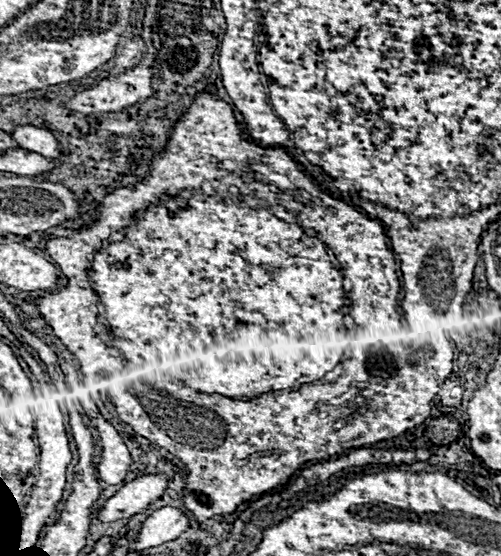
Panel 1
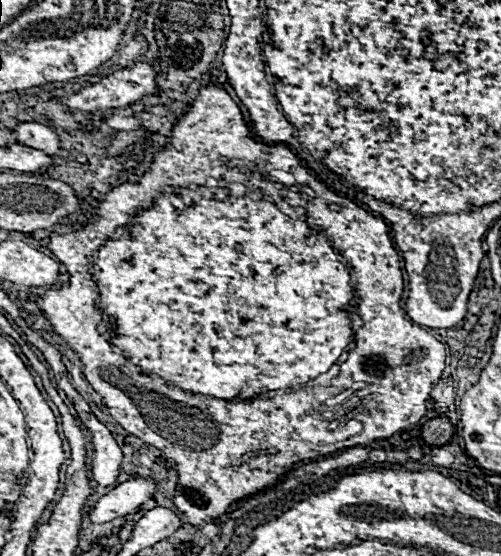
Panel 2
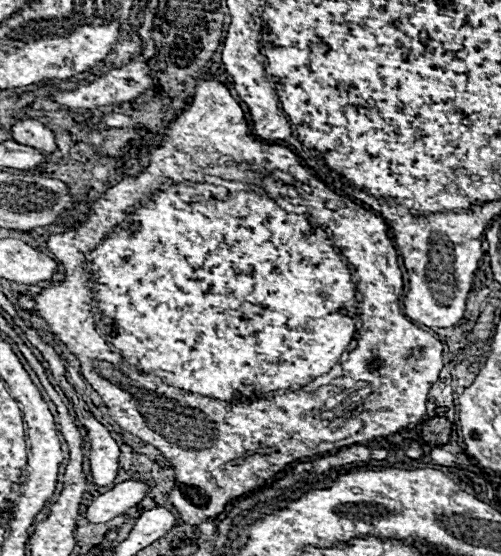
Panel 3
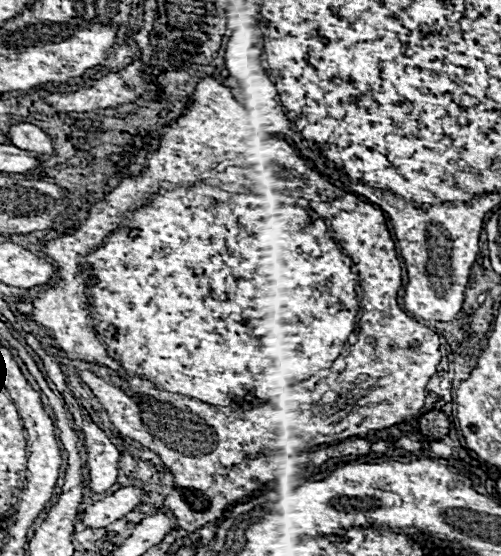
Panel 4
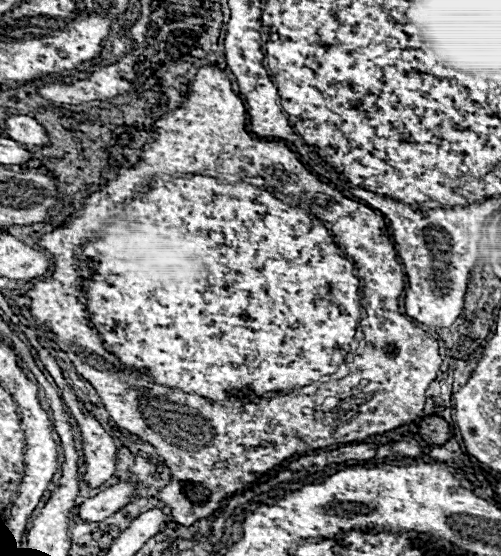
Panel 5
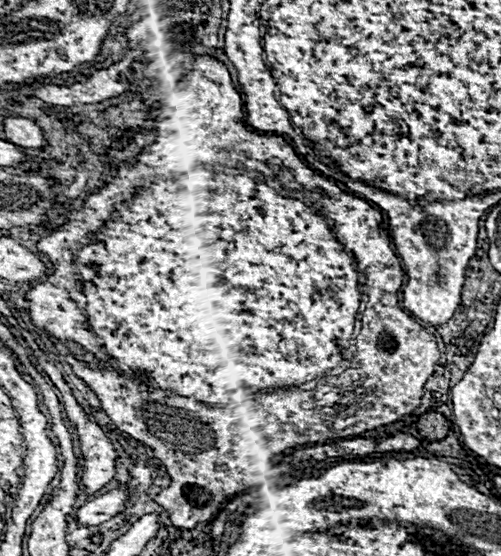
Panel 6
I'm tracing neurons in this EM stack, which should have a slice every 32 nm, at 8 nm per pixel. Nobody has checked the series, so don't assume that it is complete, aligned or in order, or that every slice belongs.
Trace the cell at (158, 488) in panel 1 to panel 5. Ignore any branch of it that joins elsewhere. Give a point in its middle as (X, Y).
(98, 508)

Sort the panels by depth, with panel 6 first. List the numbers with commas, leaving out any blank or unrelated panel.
6, 5, 4, 3, 2, 1

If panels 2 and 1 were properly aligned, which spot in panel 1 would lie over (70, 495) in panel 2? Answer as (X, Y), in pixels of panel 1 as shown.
(76, 494)

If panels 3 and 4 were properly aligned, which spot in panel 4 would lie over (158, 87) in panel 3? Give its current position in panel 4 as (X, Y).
(159, 93)

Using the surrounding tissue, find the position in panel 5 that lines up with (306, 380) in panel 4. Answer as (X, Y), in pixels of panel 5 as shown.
(308, 386)

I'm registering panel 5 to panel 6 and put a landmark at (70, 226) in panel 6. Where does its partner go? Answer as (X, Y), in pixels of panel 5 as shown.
(69, 222)

